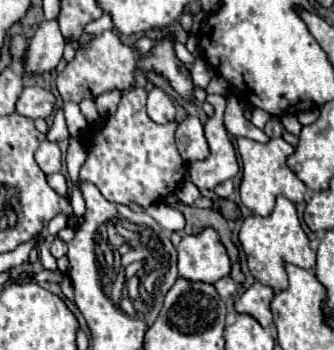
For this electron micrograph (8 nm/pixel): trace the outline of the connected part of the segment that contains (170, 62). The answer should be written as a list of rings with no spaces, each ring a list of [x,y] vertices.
[[[174,37],[164,39],[160,45],[156,45],[150,55],[142,57],[138,61],[138,67],[142,71],[156,71],[162,73],[170,85],[176,89],[176,93],[180,93],[182,97],[186,97],[188,101],[192,101],[192,79],[188,69],[182,65],[182,61],[176,57],[174,49],[172,49]]]

